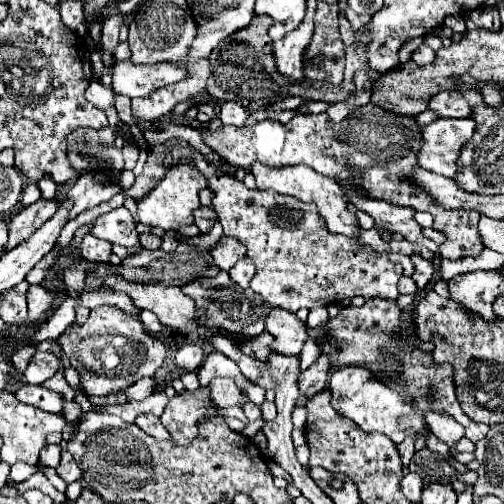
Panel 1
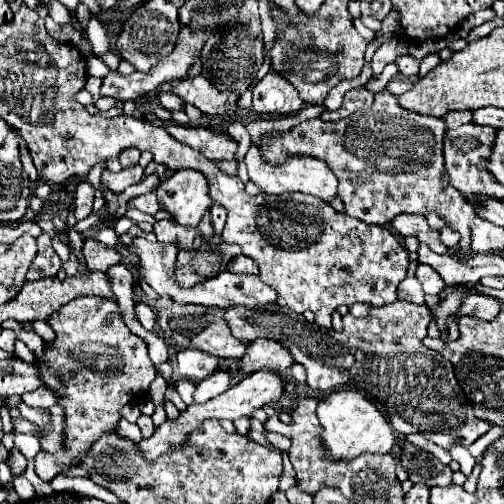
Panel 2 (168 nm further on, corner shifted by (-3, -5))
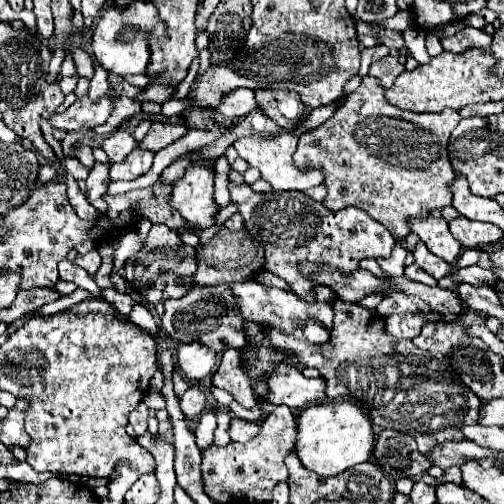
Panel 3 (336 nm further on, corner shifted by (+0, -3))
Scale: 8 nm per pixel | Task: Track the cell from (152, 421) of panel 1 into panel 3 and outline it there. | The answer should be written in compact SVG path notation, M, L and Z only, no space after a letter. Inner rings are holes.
M142 401L142 403L130 413L130 423L132 423L136 435L144 435L144 433L146 433L146 429L148 429L146 419L148 419L148 407L146 407L144 401Z

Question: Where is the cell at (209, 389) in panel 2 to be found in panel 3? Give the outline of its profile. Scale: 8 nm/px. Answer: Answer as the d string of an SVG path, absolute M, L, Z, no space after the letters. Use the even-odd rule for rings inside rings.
M192 385L192 387L180 397L180 407L182 407L186 419L196 421L196 419L200 417L200 413L204 411L204 407L206 407L206 393L204 393L200 387Z

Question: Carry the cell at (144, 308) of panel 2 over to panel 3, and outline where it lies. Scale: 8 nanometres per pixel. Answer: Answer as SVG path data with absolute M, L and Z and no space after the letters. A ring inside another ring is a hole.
M110 287L104 291L104 299L108 299L110 303L114 303L120 309L120 313L124 313L124 315L130 315L132 309L134 309L134 305L136 305L136 301L128 293L126 295L120 295L120 293L116 293Z

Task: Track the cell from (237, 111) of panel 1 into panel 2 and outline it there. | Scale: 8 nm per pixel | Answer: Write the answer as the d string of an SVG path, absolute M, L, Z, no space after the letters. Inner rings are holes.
M233 121L233 123L229 125L229 135L231 135L231 139L237 143L235 159L237 159L237 161L243 161L245 151L247 151L249 145L251 145L251 141L249 141L249 133L245 131L245 125L239 123L239 121Z

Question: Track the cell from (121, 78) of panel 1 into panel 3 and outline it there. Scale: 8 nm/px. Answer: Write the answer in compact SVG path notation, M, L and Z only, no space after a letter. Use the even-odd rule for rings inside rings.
M234 89L230 93L226 93L226 97L222 99L222 105L218 105L216 113L224 115L224 117L244 117L246 113L254 111L258 105L254 101L254 91L252 89Z

